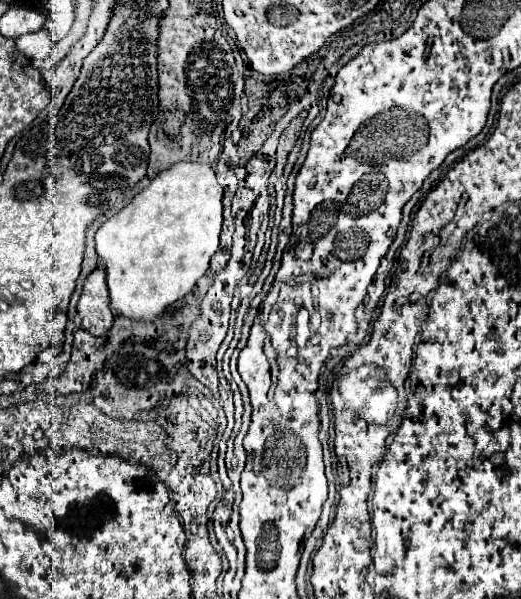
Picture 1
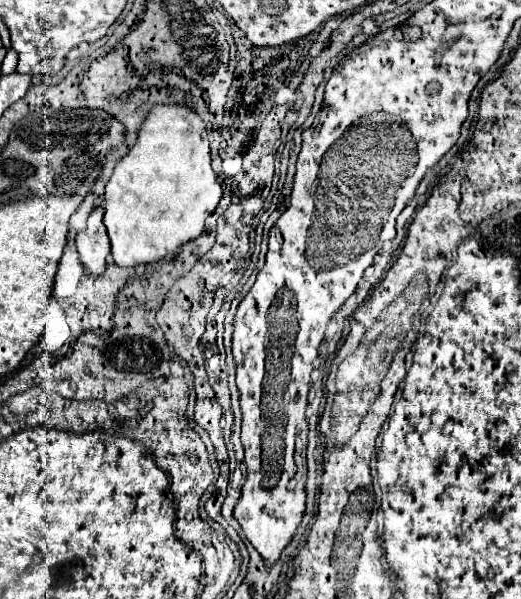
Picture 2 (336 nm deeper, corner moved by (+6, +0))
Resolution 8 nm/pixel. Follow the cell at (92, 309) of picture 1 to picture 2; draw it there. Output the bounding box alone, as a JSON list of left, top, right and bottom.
[77,208,109,278]

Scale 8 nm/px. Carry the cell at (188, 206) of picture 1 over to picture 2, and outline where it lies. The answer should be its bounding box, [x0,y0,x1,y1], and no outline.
[103,104,221,268]

